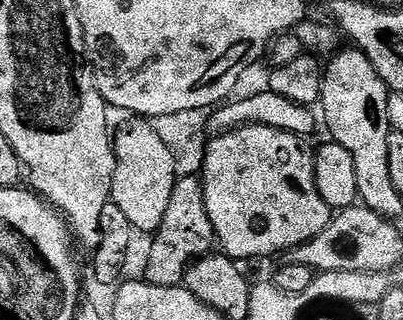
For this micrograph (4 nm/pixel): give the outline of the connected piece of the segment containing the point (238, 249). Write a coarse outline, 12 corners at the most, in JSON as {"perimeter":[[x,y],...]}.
{"perimeter":[[243,125],[205,146],[221,252],[285,255],[332,210],[307,142]]}

